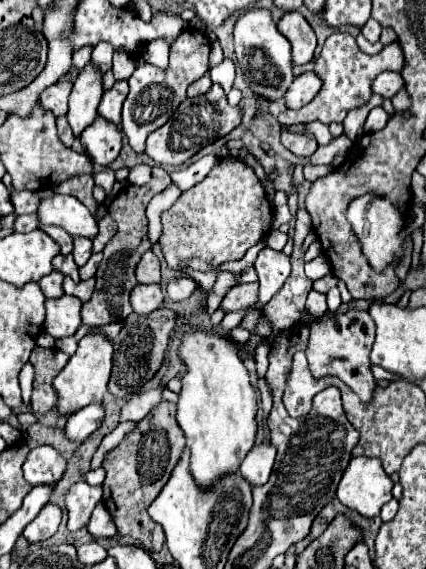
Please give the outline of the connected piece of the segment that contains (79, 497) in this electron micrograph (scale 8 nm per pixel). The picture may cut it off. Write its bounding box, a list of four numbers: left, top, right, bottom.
[66,480,102,532]

